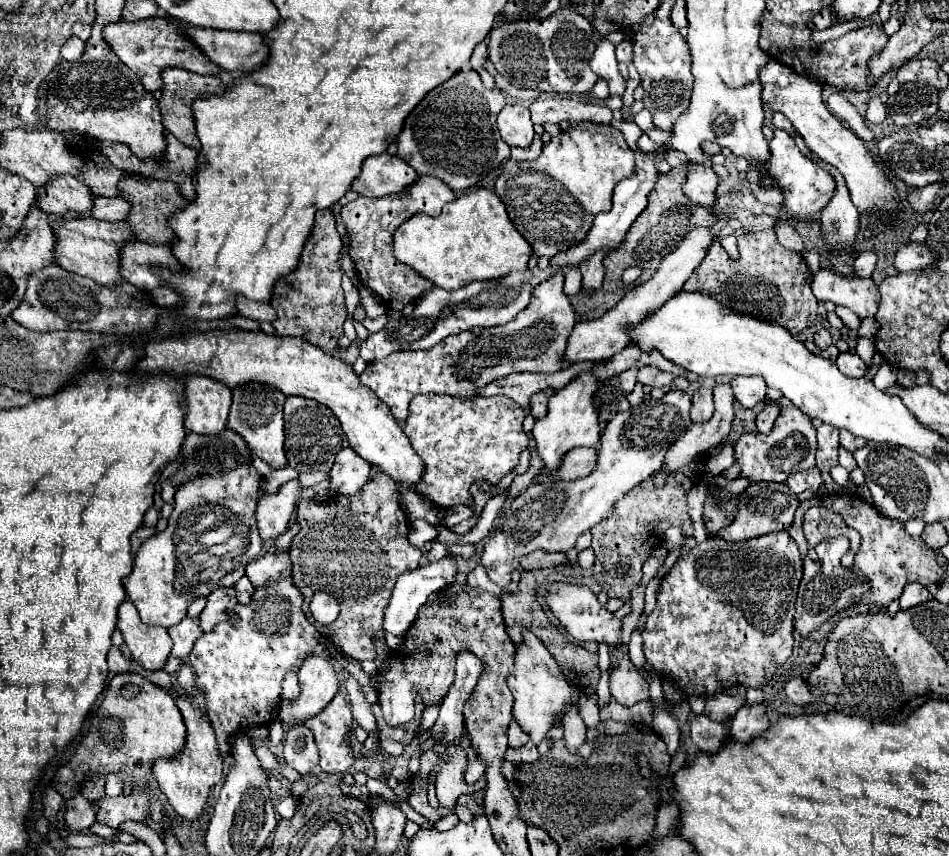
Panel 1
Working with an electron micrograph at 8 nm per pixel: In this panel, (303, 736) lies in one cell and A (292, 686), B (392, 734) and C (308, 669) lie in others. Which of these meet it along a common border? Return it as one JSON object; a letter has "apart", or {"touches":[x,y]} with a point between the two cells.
{"A":"apart","B":"apart","C":{"touches":[294,724]}}

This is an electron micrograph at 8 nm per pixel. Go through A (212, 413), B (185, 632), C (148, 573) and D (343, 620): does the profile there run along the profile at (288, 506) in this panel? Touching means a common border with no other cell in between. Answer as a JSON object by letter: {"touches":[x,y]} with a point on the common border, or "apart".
{"A":"apart","B":"apart","C":{"touches":[255,518]},"D":{"touches":[296,507]}}

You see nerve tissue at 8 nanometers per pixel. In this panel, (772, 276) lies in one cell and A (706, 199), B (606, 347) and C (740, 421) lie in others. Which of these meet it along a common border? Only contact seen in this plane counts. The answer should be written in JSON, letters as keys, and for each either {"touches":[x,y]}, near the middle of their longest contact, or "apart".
{"A":"apart","B":{"touches":[699,264]},"C":"apart"}

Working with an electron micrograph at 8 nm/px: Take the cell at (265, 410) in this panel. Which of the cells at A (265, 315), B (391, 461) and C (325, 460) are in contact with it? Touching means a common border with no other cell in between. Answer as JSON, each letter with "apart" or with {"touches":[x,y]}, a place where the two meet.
{"A":"apart","B":{"touches":[262,384]},"C":{"touches":[283,432]}}

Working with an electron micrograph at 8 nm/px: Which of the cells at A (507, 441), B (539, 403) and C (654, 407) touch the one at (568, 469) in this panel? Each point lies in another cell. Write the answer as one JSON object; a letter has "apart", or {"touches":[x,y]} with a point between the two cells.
{"A":"apart","B":"apart","C":{"touches":[579,477]}}

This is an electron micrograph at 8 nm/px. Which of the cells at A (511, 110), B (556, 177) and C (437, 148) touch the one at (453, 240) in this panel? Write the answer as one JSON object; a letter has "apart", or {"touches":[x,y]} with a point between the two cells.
{"A":"apart","B":{"touches":[511,220]},"C":{"touches":[469,189]}}

